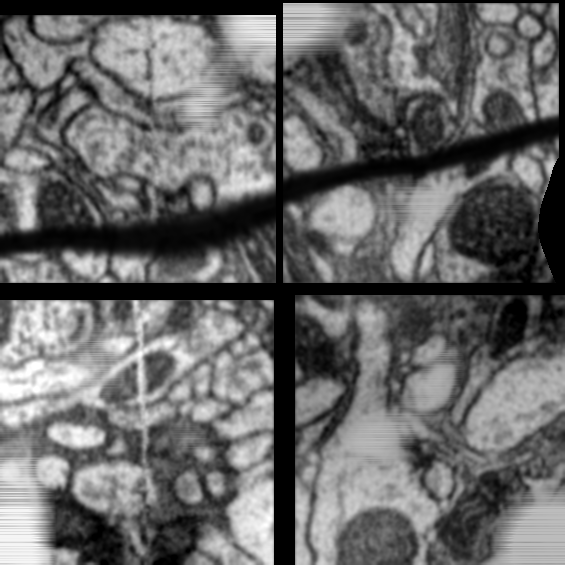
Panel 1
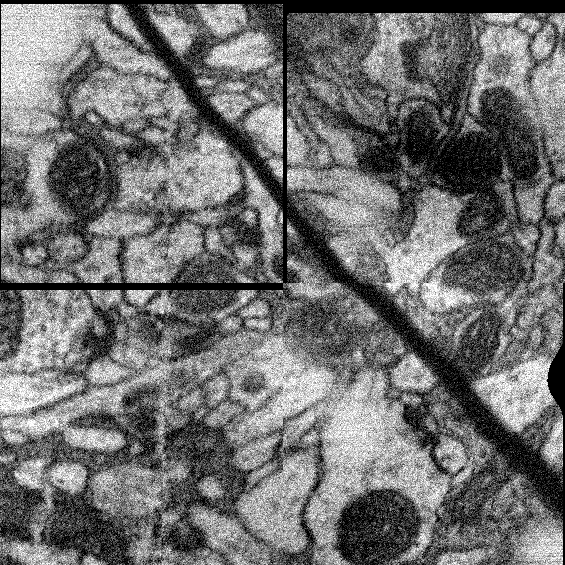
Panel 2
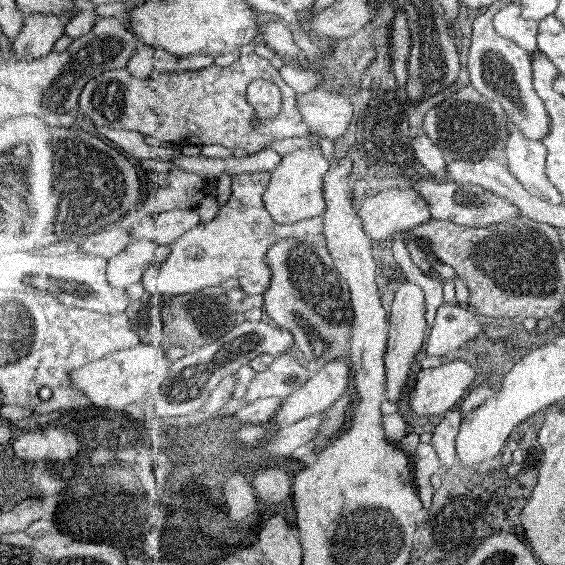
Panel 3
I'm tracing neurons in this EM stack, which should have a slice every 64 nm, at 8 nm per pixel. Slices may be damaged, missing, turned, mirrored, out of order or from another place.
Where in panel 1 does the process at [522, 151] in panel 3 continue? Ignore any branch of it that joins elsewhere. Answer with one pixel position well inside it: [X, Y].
[526, 167]

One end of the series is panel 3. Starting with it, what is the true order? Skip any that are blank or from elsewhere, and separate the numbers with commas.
3, 1, 2

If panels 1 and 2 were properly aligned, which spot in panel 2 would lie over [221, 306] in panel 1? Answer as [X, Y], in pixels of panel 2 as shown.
[249, 325]

